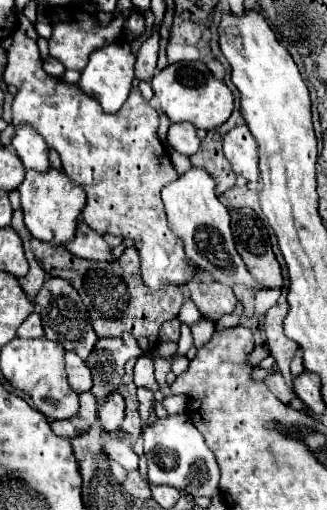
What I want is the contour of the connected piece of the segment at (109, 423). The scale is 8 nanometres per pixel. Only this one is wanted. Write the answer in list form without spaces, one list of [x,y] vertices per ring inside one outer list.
[[[114,392],[110,398],[106,398],[100,406],[98,412],[98,420],[102,424],[102,428],[114,432],[120,428],[122,420],[124,420],[124,400],[118,392]]]

